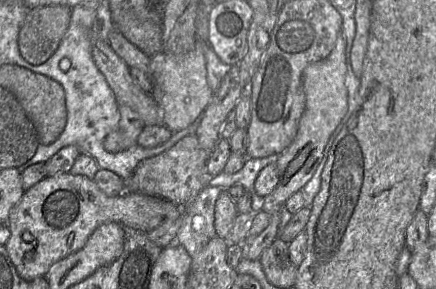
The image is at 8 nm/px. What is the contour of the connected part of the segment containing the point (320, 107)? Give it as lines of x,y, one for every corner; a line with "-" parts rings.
340,32
332,52
326,58
309,64
303,71
305,109
299,121
296,137
289,147
276,158
278,184
272,194
264,197
265,204
262,209
268,214
281,211
288,198
302,191
322,162
330,137
348,111
346,73
346,43

